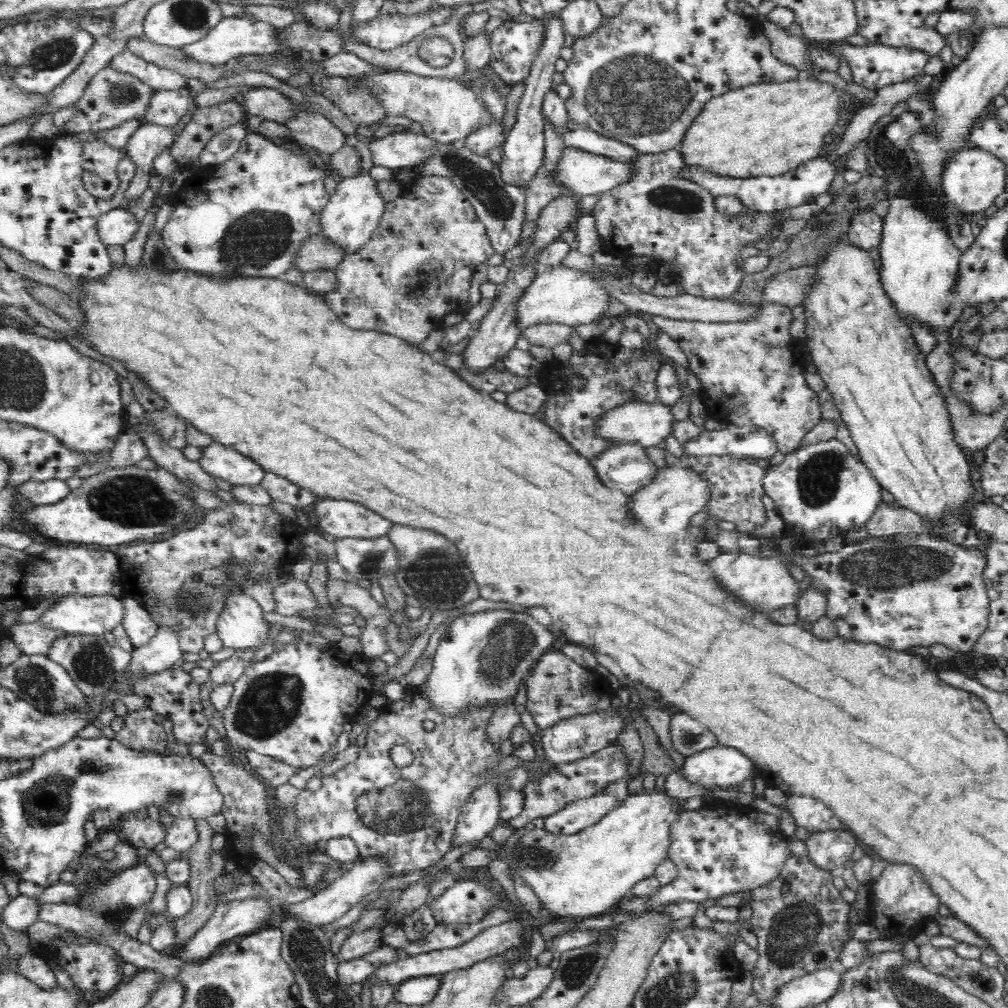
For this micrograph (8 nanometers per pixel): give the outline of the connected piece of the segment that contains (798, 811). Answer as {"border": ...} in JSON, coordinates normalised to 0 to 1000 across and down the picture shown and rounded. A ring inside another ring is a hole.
{"border":[[[782,789],[779,799],[790,814],[790,820],[799,821],[804,826],[835,821],[834,814],[812,792]]]}

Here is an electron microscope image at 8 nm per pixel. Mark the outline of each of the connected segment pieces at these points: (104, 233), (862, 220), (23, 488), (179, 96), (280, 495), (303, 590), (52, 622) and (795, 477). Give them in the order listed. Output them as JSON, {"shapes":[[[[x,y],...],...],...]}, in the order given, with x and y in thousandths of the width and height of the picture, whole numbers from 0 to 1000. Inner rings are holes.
{"shapes":[[[[127,206],[106,208],[97,214],[95,226],[105,244],[122,244],[137,229],[139,222]]],[[[855,208],[847,214],[843,230],[841,230],[842,241],[853,248],[867,250],[873,247],[875,240],[876,216],[866,208]]],[[[58,475],[28,477],[17,482],[17,490],[35,501],[58,498],[65,492],[67,487],[68,484],[66,484],[64,477]]],[[[185,87],[171,91],[154,90],[148,107],[148,121],[171,125],[187,112],[188,108],[193,110],[194,106],[194,100],[188,98]]],[[[263,468],[259,481],[270,496],[289,500],[292,505],[300,506],[307,501],[313,500],[313,490],[275,470]]],[[[292,573],[274,581],[271,590],[273,606],[280,610],[290,611],[314,603],[308,584],[304,582],[304,577]]],[[[68,589],[60,592],[39,612],[37,618],[55,628],[108,630],[122,617],[123,602],[119,592],[107,590]]],[[[831,435],[797,439],[790,446],[781,448],[774,460],[761,464],[758,477],[759,490],[767,496],[769,505],[779,518],[778,530],[793,540],[801,540],[809,534],[819,536],[829,532],[841,536],[855,530],[859,518],[869,510],[871,502],[875,501],[875,485],[865,467]]]]}

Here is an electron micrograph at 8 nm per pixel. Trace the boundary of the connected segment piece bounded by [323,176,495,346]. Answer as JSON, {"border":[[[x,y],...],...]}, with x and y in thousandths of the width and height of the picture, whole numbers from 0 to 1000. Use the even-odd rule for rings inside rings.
{"border":[[[418,176],[411,185],[399,184],[400,193],[383,202],[377,224],[367,238],[333,264],[333,288],[320,294],[322,302],[345,324],[371,327],[401,335],[416,343],[426,331],[439,325],[439,315],[447,311],[461,313],[467,276],[478,260],[491,251],[480,221],[474,217],[463,194],[444,176]]]}

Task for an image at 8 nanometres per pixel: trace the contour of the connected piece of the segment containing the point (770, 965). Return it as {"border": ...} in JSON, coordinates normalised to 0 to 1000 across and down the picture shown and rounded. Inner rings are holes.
{"border":[[[784,849],[774,862],[772,869],[763,876],[743,884],[743,898],[746,899],[745,921],[752,933],[753,950],[746,963],[747,982],[753,996],[764,998],[774,986],[778,976],[794,970],[810,961],[831,959],[832,948],[838,937],[847,933],[844,913],[845,899],[833,888],[825,876],[825,865],[813,861],[802,849]]]}

